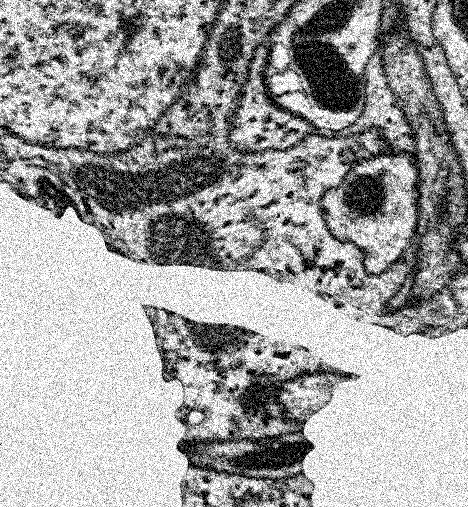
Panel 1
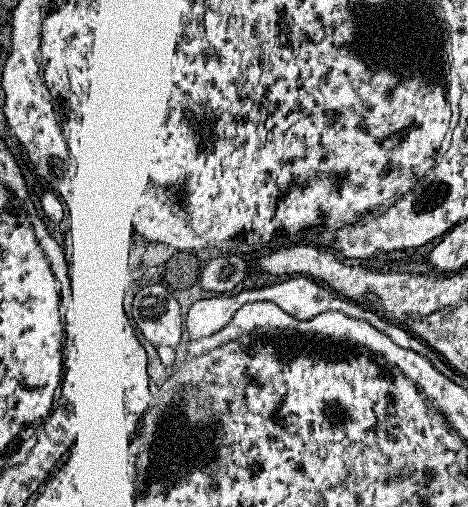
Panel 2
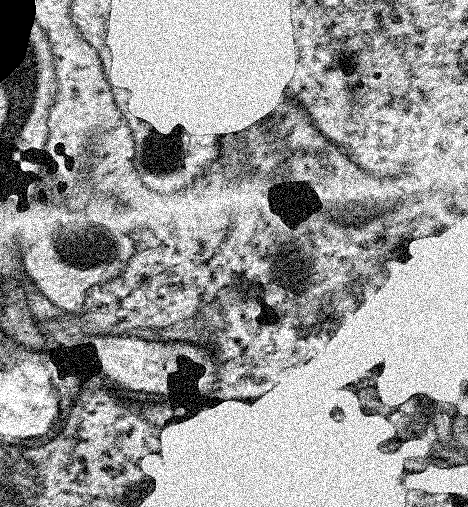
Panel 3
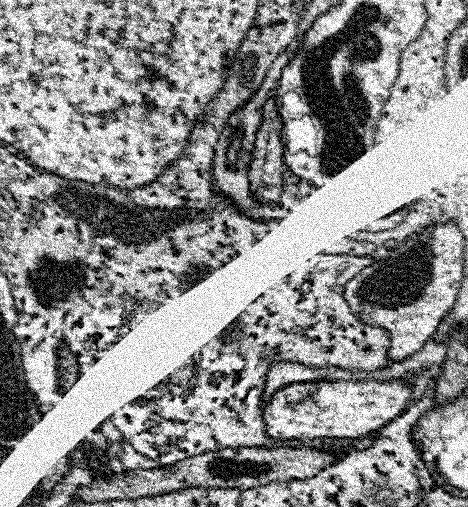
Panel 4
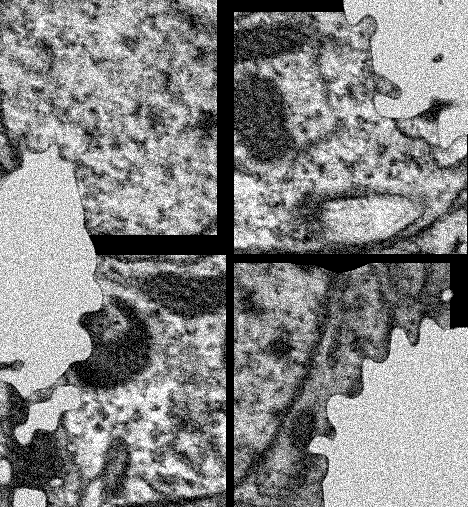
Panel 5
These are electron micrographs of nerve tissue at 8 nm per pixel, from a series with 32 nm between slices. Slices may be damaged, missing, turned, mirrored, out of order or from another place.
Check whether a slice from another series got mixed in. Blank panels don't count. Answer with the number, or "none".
2

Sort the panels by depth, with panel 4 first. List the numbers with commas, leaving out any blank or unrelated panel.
4, 3, 5, 1

